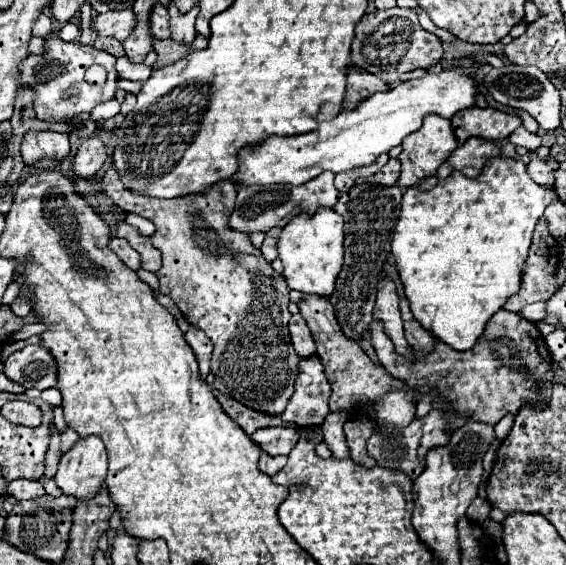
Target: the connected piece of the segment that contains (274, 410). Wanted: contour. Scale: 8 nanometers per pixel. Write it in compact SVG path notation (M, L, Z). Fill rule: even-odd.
M111 166L101 178L101 188L103 194L109 196L123 212L139 214L157 226L157 232L151 236L151 242L155 242L155 246L163 254L163 266L157 272L159 292L173 298L177 308L183 312L185 320L191 326L201 328L213 340L215 350L211 360L211 374L215 376L213 382L215 390L257 412L269 416L281 416L287 402L293 396L295 372L299 368L299 356L295 356L287 328L291 318L287 310L289 286L285 278L277 274L271 268L271 264L263 258L261 250L253 248L247 234L227 230L227 218L231 216L231 206L235 204L235 194L237 194L235 184L223 180L211 186L203 194L159 200L123 190L119 174L115 174L115 166Z

